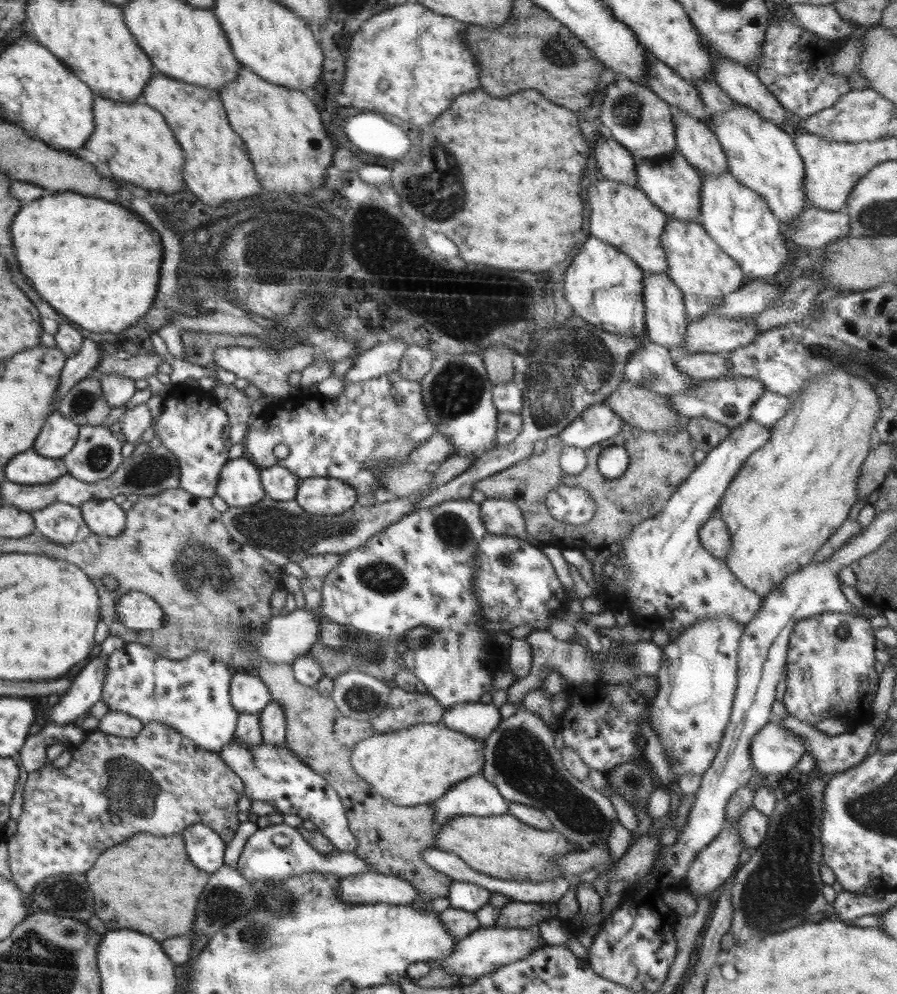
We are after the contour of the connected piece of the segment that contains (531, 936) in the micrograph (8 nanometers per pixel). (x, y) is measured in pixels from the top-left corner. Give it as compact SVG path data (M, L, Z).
M481 927L466 938L456 939L455 949L446 957L440 959L440 966L451 975L484 976L490 974L507 963L514 963L530 956L537 948L544 947L547 943L537 931L532 928L500 928Z

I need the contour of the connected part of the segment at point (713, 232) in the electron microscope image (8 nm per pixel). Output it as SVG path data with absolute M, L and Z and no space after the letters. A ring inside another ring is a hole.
M730 172L703 177L698 221L714 243L740 266L747 280L771 281L789 264L792 249L784 240L780 221L757 192L742 186Z

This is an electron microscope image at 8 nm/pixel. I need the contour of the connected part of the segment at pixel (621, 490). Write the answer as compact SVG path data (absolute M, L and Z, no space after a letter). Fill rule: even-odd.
M624 422L615 437L586 449L587 468L578 474L566 474L562 470L559 458L565 446L557 435L546 438L546 446L542 454L532 453L528 458L479 480L472 488L482 492L487 499L506 499L517 504L525 520L526 532L541 545L556 546L561 550L577 548L582 551L584 548L594 548L604 551L642 521L660 514L667 500L691 476L696 466L692 457L695 446L688 431L682 427L667 432L646 432ZM617 444L621 444L628 453L628 468L618 478L606 478L599 471L598 459L604 449ZM563 485L587 490L588 495L594 499L597 509L587 523L569 525L556 522L549 514L545 500L550 491Z

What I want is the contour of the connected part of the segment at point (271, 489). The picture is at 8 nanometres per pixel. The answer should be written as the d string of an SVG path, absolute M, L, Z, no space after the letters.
M278 464L261 469L260 481L265 494L275 501L294 499L302 482L290 469Z

